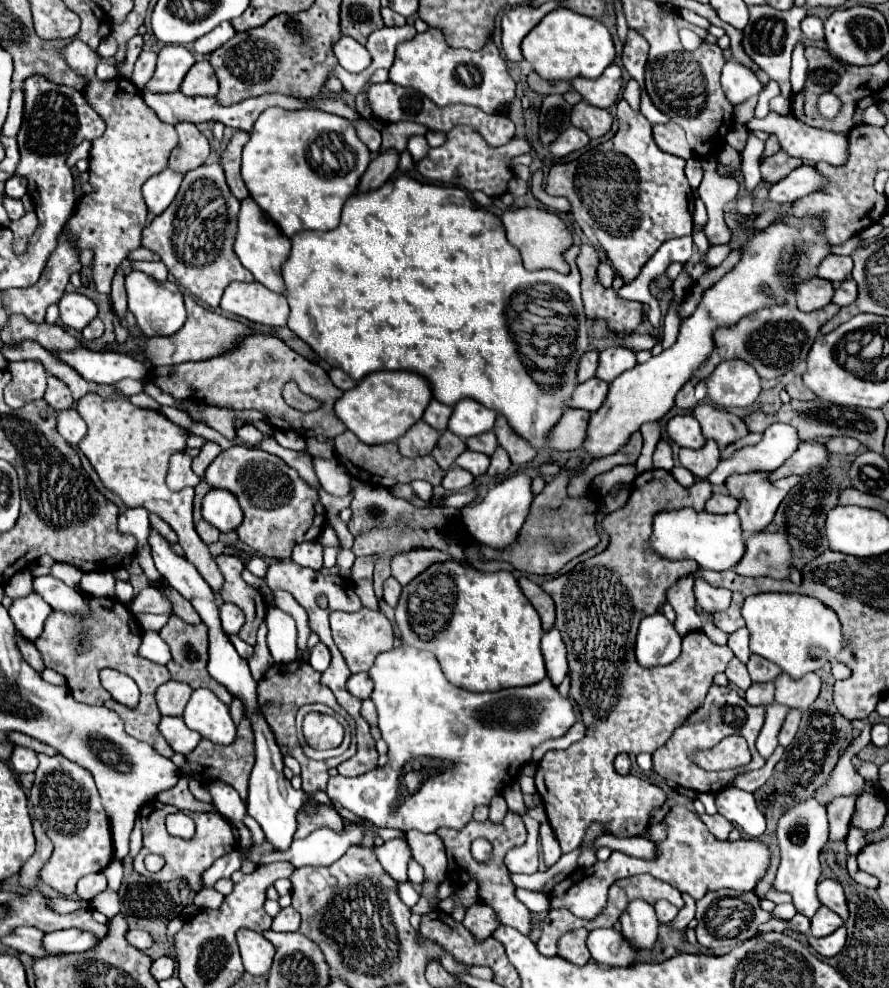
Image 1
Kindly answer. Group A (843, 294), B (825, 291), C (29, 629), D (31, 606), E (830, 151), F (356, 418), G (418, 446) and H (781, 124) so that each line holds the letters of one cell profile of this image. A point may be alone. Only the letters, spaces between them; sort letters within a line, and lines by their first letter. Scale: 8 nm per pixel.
A
B
C D
E H
F
G

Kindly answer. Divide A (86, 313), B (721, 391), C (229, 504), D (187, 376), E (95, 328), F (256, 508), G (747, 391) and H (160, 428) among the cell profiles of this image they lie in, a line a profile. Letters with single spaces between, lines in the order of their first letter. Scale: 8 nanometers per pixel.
A
B G
C
D
E
F
H

